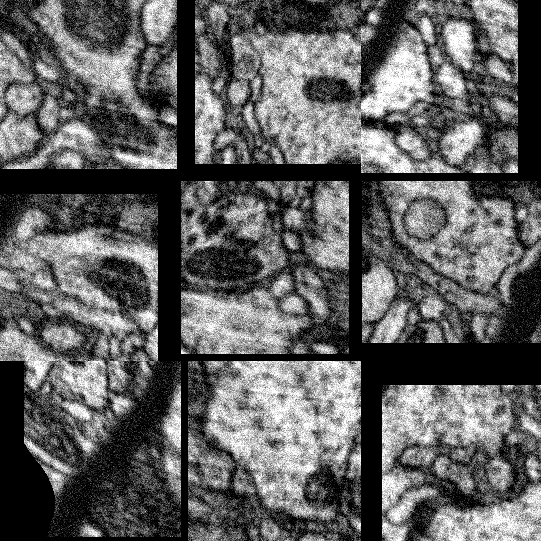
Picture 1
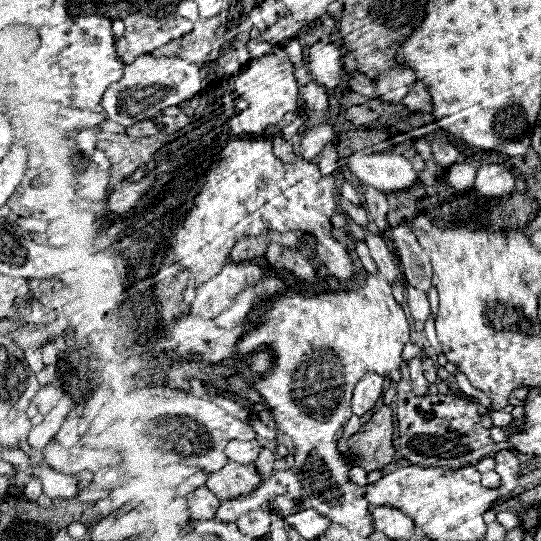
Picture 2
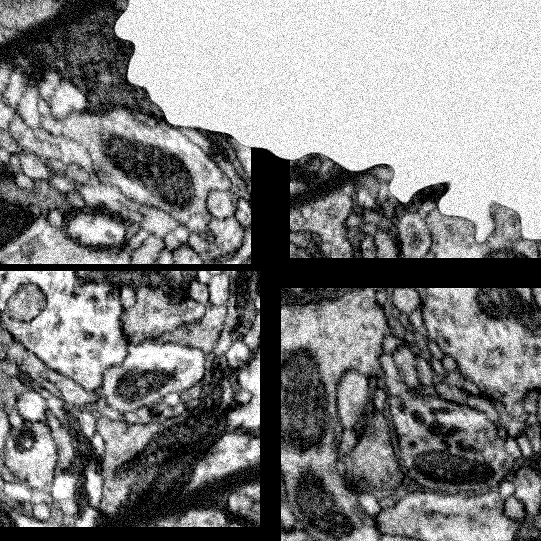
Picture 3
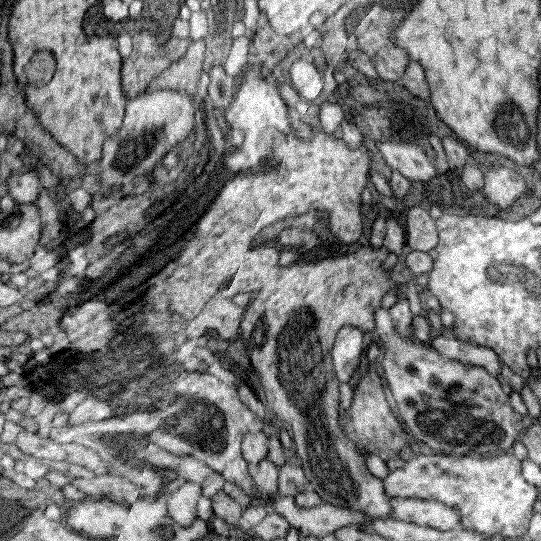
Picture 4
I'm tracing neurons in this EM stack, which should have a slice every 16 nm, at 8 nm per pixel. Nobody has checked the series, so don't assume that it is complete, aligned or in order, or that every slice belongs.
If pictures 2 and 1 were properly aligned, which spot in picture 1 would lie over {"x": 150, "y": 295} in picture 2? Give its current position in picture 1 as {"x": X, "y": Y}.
{"x": 161, "y": 487}

